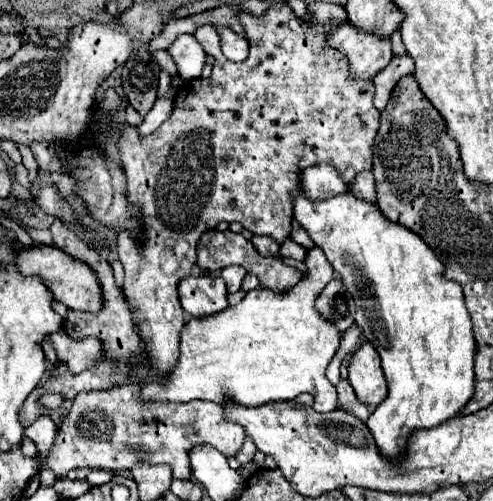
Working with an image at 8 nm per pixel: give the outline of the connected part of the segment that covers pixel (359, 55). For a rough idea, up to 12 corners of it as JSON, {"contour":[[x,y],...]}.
{"contour":[[340,23],[328,45],[348,57],[354,79],[390,59],[390,39]]}

